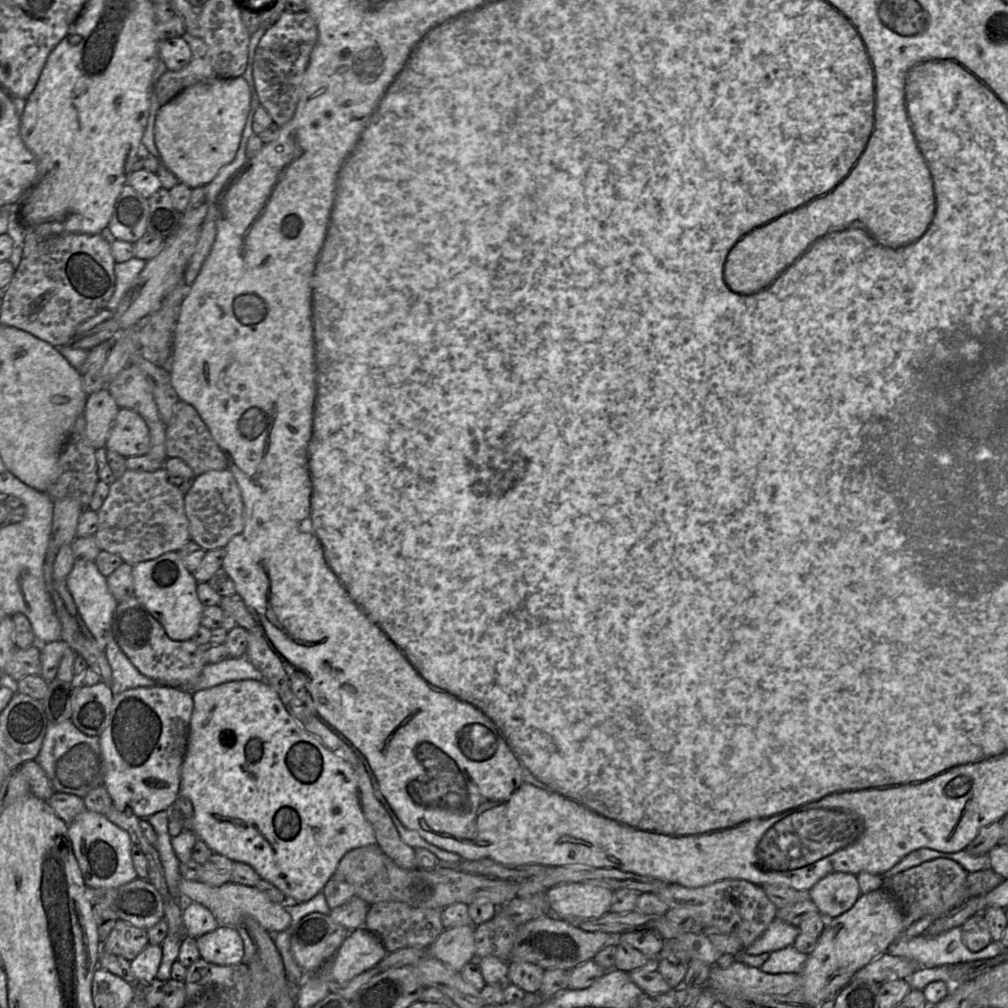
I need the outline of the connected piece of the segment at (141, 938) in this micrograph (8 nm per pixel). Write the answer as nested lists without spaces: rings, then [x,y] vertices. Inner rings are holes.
[[[118,919],[102,945],[102,950],[132,961],[147,944],[147,930]]]

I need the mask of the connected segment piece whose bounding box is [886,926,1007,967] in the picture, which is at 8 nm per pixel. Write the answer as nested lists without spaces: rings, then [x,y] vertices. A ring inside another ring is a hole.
[[[954,927],[938,935],[922,934],[913,938],[898,938],[886,953],[912,960],[918,966],[937,967],[999,956],[1007,948],[1000,941],[992,941],[984,949],[971,951],[963,941],[962,927]]]

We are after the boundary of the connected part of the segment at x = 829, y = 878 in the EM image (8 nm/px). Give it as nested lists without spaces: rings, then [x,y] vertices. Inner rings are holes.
[[[835,872],[820,879],[810,890],[810,900],[826,918],[835,918],[848,911],[861,895],[857,877]]]

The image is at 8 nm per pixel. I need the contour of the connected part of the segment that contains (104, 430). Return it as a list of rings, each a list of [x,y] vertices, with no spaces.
[[[107,387],[87,396],[84,408],[86,435],[94,449],[106,447],[110,428],[119,409]]]

